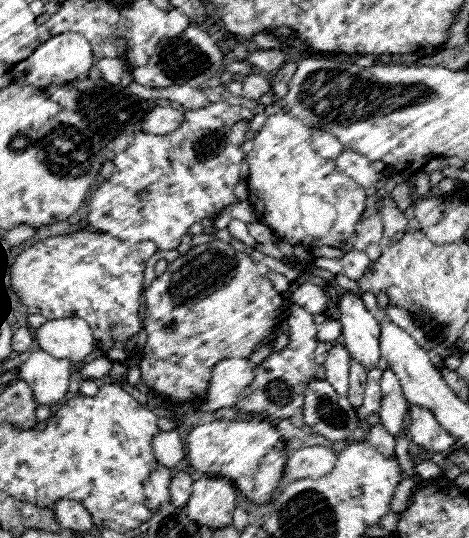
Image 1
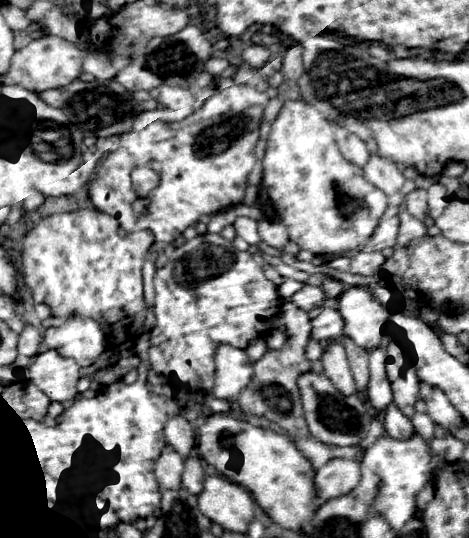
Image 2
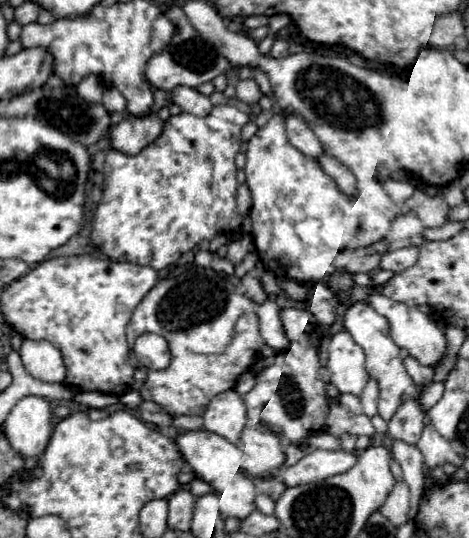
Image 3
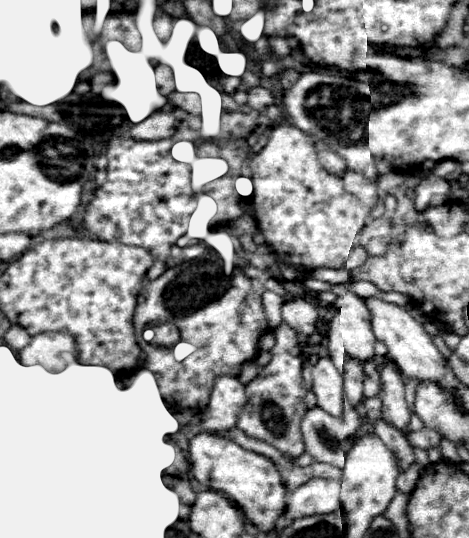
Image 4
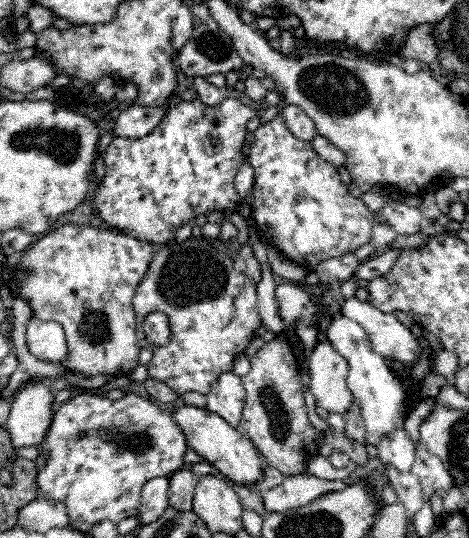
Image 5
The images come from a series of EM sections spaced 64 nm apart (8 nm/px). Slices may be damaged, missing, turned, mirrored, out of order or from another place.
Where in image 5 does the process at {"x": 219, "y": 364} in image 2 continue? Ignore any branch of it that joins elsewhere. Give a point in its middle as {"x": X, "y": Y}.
{"x": 226, "y": 398}

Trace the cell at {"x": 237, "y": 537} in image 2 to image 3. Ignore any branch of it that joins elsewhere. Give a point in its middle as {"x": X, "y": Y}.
{"x": 257, "y": 524}

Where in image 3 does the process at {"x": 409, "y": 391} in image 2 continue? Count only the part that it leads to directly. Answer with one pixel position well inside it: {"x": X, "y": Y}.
{"x": 406, "y": 425}

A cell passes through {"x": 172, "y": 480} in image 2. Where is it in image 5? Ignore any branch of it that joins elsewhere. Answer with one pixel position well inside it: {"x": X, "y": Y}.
{"x": 154, "y": 494}

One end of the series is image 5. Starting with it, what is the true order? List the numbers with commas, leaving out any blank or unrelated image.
5, 3, 4, 1, 2

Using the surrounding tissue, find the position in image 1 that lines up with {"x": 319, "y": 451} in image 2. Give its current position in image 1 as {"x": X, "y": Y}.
{"x": 304, "y": 435}

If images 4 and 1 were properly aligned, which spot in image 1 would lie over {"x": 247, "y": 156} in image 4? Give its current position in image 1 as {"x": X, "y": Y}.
{"x": 244, "y": 145}

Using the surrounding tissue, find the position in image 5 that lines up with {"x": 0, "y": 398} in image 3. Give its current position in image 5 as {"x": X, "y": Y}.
{"x": 4, "y": 381}

